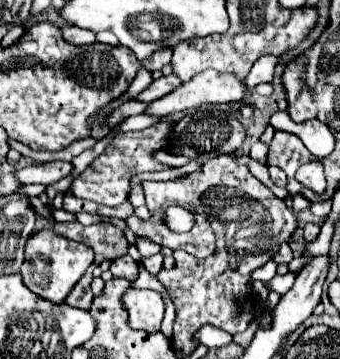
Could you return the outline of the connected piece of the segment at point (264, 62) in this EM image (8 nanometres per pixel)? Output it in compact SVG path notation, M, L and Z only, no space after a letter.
M263 55L263 57L259 57L255 61L255 65L253 65L253 69L249 71L249 75L245 77L247 87L253 89L259 83L269 83L273 79L277 63L279 63L279 57L275 57L275 55Z

